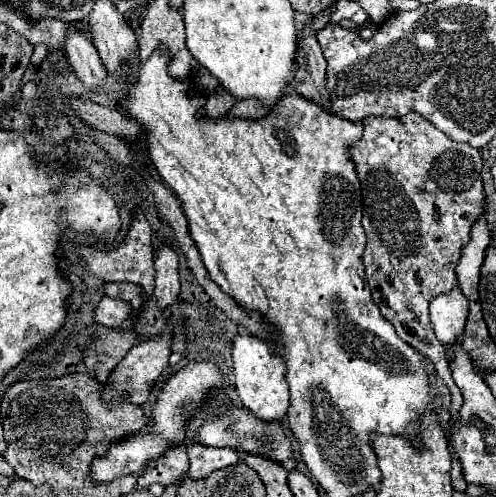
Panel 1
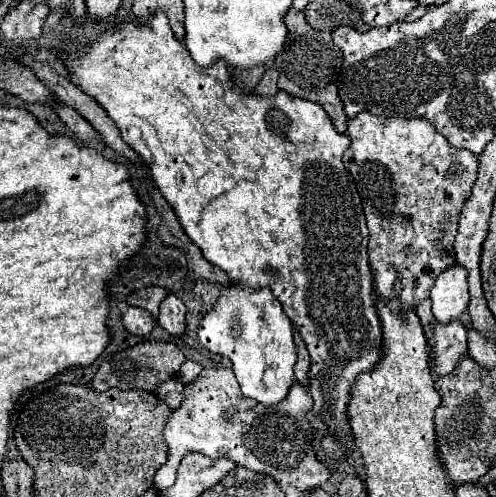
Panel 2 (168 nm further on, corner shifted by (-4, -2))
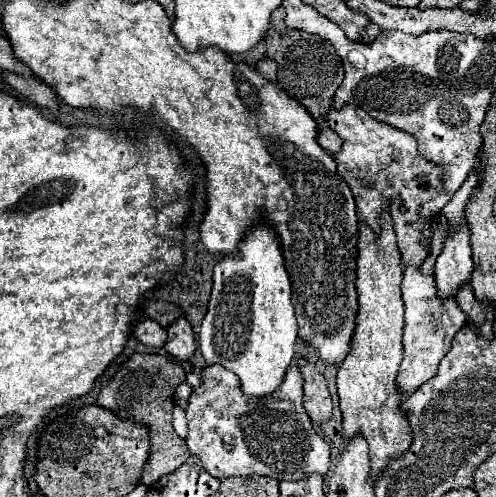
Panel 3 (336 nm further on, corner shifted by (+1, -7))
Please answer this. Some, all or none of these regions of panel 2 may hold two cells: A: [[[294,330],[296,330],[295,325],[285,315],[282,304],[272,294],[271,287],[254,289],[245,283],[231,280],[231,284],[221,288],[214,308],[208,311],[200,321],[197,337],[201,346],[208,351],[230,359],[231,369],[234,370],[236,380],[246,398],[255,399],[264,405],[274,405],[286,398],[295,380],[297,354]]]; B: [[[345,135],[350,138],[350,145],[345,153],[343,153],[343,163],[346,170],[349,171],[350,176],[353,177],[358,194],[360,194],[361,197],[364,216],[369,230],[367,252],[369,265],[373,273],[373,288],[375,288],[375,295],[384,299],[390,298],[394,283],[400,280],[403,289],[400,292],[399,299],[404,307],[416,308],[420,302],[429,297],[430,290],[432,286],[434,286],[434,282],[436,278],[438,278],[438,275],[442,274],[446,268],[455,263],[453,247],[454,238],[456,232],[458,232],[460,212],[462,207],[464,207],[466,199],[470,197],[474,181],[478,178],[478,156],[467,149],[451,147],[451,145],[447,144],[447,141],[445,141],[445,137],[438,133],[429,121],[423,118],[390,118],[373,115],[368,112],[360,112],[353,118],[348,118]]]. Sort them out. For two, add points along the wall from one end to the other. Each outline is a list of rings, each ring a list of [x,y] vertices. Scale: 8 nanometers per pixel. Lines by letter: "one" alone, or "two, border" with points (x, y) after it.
A: one
B: one

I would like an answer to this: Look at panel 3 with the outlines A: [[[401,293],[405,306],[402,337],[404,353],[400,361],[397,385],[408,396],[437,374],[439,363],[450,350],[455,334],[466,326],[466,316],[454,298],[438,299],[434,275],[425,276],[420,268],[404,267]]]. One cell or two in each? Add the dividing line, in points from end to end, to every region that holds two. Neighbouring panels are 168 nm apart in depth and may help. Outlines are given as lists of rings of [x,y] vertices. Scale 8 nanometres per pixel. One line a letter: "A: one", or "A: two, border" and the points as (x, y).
A: one

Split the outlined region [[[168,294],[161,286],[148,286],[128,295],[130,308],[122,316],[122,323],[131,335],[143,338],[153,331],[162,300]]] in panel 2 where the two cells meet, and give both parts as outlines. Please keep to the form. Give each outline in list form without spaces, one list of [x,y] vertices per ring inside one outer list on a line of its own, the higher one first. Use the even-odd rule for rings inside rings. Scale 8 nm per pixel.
[[[148,286],[136,290],[126,298],[127,304],[131,307],[141,307],[146,309],[157,320],[159,316],[162,300],[167,297],[169,292],[161,286]]]
[[[130,306],[122,316],[122,323],[131,335],[143,338],[153,331],[157,320],[146,309]]]

